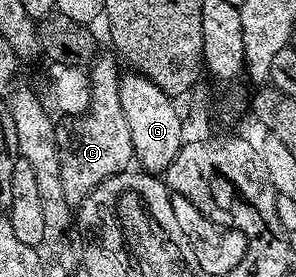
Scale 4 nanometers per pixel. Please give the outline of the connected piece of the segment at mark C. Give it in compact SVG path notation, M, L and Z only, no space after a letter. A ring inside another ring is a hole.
M99 56L89 66L91 101L86 111L63 120L56 128L60 179L64 183L64 195L72 203L81 203L104 179L127 172L134 161L132 131L128 131L128 119L124 119L120 108L119 62L110 57Z

